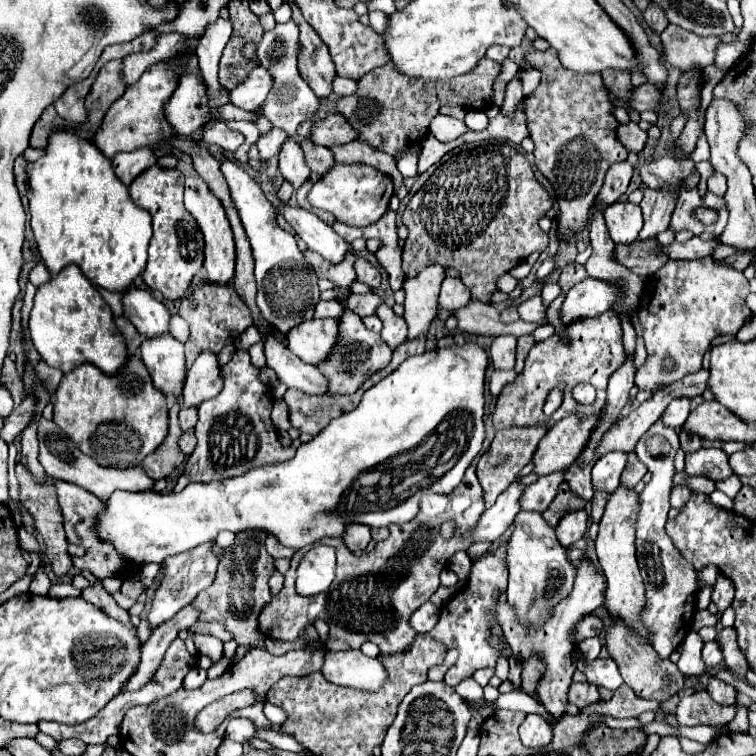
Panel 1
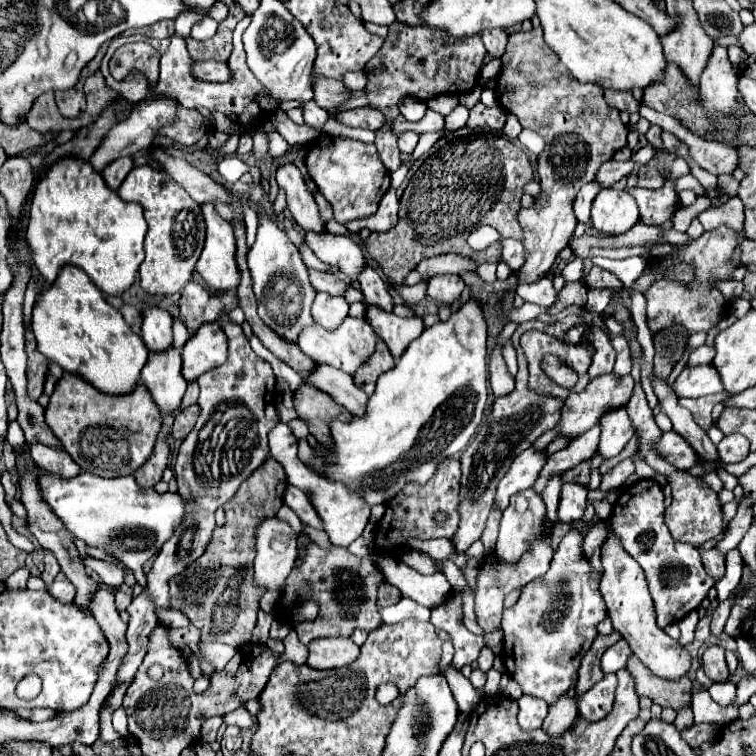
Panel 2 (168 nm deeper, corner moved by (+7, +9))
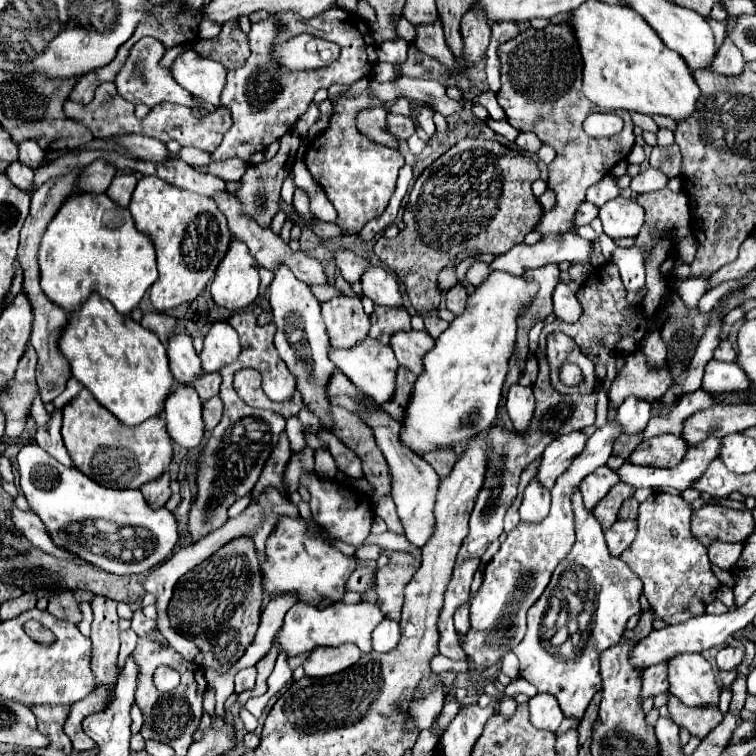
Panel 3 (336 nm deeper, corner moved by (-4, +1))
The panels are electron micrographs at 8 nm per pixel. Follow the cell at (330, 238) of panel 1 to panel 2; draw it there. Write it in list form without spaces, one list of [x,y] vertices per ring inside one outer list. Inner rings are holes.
[[[307,233],[305,243],[323,263],[327,263],[329,267],[339,267],[353,283],[357,283],[361,271],[367,267],[363,251],[347,235]]]

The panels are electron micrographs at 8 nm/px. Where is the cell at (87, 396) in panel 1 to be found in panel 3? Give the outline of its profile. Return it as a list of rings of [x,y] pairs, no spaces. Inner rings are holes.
[[[82,389],[62,409],[64,445],[84,475],[102,487],[138,489],[148,481],[158,479],[172,461],[172,437],[166,431],[166,419],[154,415],[136,427],[120,423],[106,407],[102,407],[88,389]]]

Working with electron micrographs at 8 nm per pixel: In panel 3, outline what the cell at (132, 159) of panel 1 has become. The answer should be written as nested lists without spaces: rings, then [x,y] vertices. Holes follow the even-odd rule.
[[[128,173],[128,175],[116,175],[106,193],[108,193],[108,197],[110,197],[112,201],[116,201],[118,205],[128,207],[130,197],[132,197],[132,193],[134,193],[134,187],[136,187],[136,177],[134,177],[134,175],[130,175],[130,173]]]

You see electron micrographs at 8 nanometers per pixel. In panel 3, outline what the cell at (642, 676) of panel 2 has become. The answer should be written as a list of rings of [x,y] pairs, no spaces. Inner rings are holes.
[[[674,695],[668,697],[668,711],[676,725],[686,727],[690,731],[690,735],[696,735],[700,739],[704,739],[708,735],[708,731],[712,731],[712,727],[716,727],[724,717],[712,705],[688,707],[688,705],[680,703],[680,699],[676,699]]]

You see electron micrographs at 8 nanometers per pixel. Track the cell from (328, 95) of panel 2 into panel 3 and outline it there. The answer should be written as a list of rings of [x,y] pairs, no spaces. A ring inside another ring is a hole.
[[[368,107],[356,115],[356,127],[360,133],[364,133],[368,139],[388,145],[388,147],[398,147],[396,139],[388,135],[386,131],[386,109],[384,107]]]

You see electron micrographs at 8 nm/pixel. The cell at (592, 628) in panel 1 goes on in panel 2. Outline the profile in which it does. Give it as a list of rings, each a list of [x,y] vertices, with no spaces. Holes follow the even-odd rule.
[[[571,529],[563,541],[559,543],[555,557],[551,561],[551,567],[545,575],[533,579],[521,589],[519,599],[515,605],[507,607],[503,613],[503,661],[509,671],[509,675],[521,685],[523,693],[535,695],[545,699],[547,703],[553,703],[561,695],[565,695],[575,683],[577,683],[577,671],[581,667],[581,659],[589,651],[593,639],[597,637],[597,625],[607,617],[605,601],[599,593],[599,581],[601,573],[593,571],[589,567],[589,561],[585,559],[585,553],[581,551],[581,539],[585,537],[583,531]]]

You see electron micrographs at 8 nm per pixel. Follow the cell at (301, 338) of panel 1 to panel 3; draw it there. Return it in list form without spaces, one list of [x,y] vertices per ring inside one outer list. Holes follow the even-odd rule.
[[[364,337],[362,341],[358,341],[354,347],[348,347],[348,349],[330,347],[328,357],[362,393],[372,395],[372,399],[376,399],[376,403],[384,403],[384,399],[390,399],[392,379],[394,379],[396,367],[398,367],[398,361],[396,361],[390,345],[386,345],[378,339],[372,339],[372,337]]]

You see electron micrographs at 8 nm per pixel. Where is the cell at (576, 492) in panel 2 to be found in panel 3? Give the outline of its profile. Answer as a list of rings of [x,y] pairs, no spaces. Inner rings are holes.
[[[598,467],[592,475],[586,475],[584,481],[580,483],[584,507],[592,513],[594,507],[608,495],[612,485],[616,485],[618,481],[620,481],[620,477],[608,467]]]

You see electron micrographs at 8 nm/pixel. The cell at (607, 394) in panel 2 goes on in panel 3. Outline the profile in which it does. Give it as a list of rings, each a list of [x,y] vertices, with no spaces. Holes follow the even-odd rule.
[[[636,351],[626,357],[624,369],[616,375],[608,391],[608,407],[616,409],[628,397],[640,397],[648,403],[662,397],[668,391],[668,369],[650,369],[646,365],[644,353]]]

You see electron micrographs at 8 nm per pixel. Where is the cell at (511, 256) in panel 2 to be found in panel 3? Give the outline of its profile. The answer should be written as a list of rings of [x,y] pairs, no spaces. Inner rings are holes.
[[[546,235],[534,245],[520,243],[502,255],[496,255],[490,263],[490,269],[522,275],[526,269],[542,267],[546,263],[588,263],[590,253],[592,243],[580,235]]]

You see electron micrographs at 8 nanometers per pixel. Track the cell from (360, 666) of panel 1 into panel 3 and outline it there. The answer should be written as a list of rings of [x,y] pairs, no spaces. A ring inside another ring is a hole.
[[[352,643],[338,647],[316,647],[304,661],[304,671],[308,677],[326,677],[352,667],[360,657],[360,649]]]

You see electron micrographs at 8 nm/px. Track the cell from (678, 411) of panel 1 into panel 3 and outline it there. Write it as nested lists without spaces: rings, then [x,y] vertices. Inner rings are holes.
[[[710,361],[704,369],[704,379],[702,379],[702,389],[710,395],[722,395],[722,393],[732,393],[732,391],[744,391],[750,389],[748,377],[736,363],[720,363],[720,361]]]

